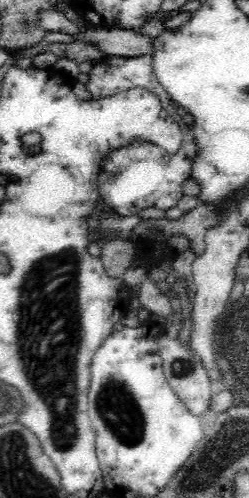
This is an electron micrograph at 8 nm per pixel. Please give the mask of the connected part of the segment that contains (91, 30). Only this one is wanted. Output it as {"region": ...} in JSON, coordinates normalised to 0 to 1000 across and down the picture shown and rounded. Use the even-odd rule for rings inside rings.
{"region":[[[357,50],[289,74],[293,84],[369,90],[398,102],[418,102],[426,112],[566,114],[606,110],[614,104],[614,74],[534,60],[486,60],[470,54],[430,58]]]}

